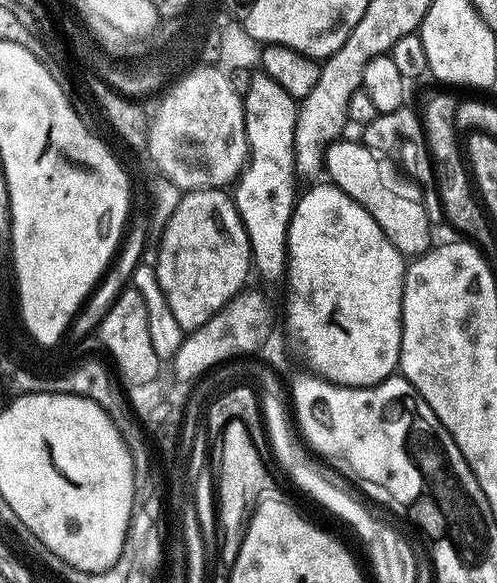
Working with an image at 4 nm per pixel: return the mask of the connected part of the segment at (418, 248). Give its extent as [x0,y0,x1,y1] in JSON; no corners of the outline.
[325,140,433,256]

